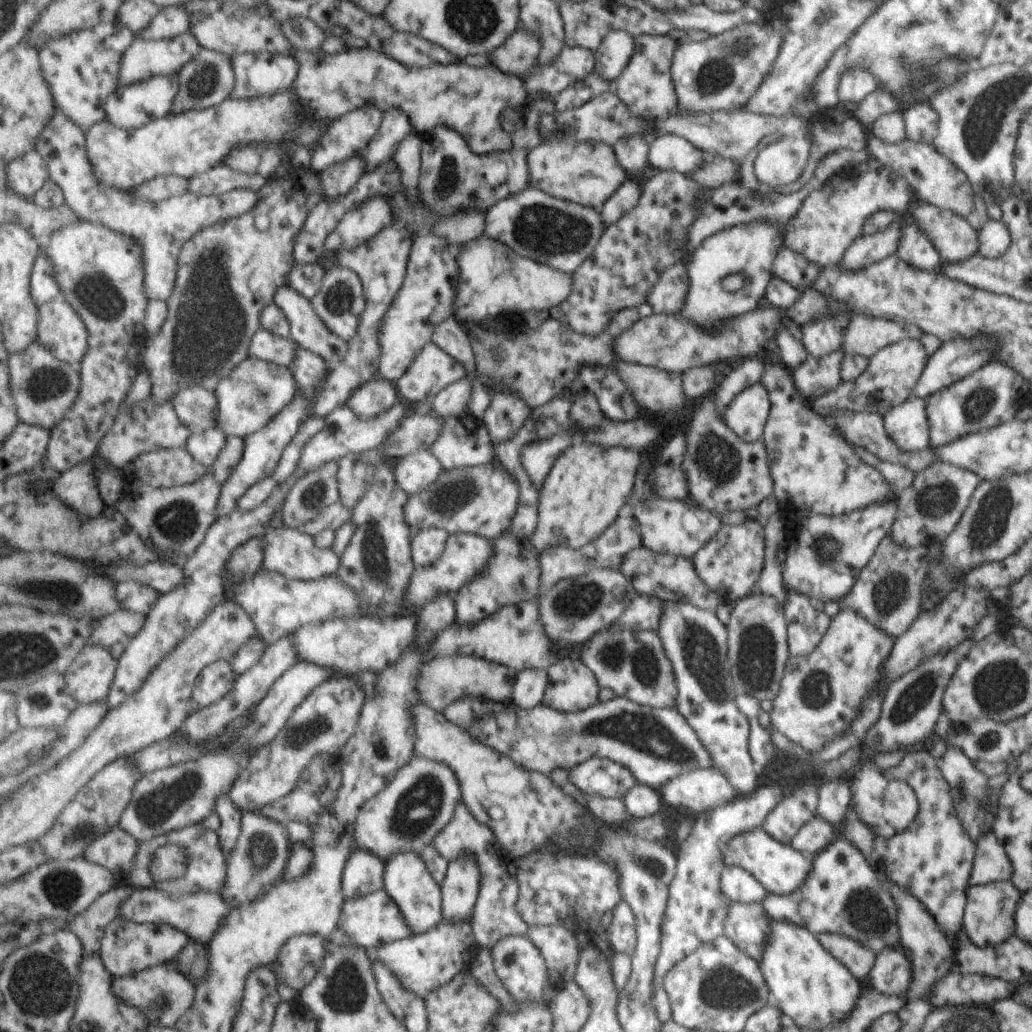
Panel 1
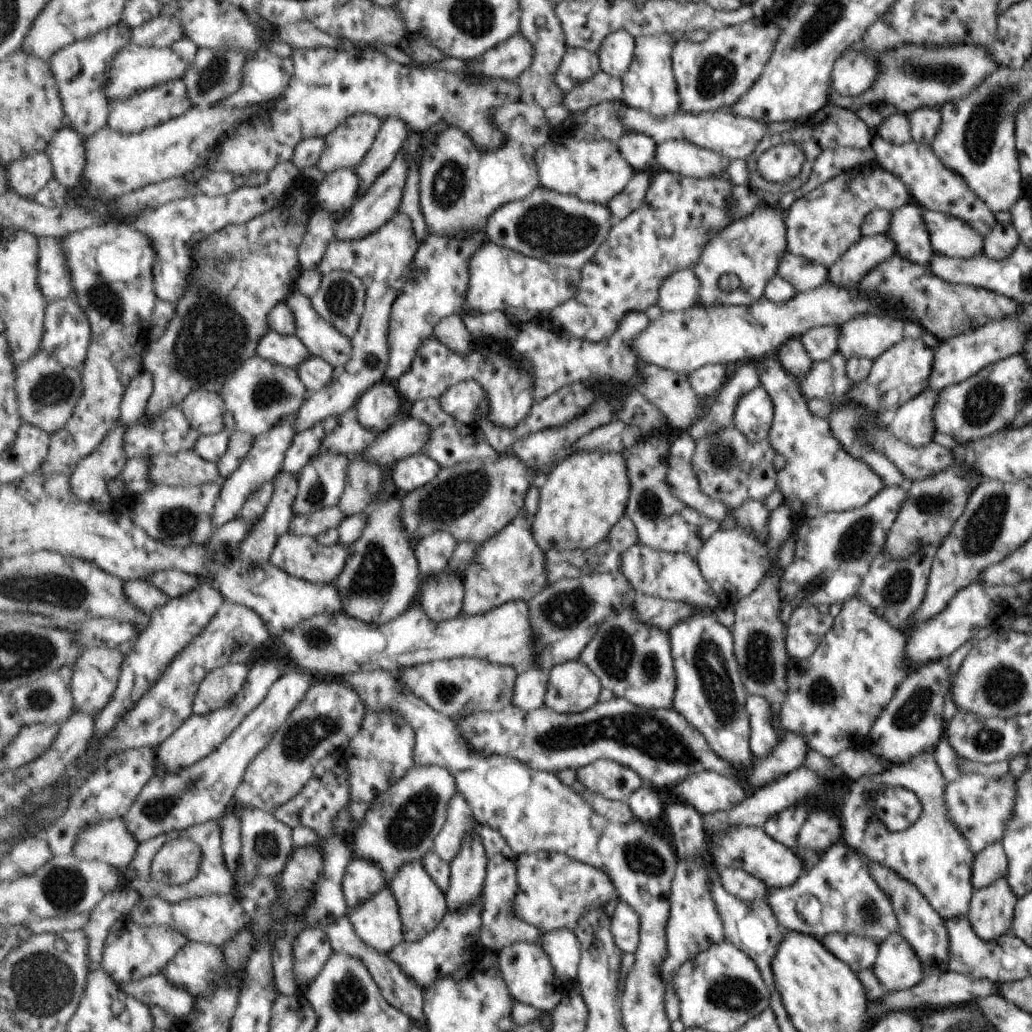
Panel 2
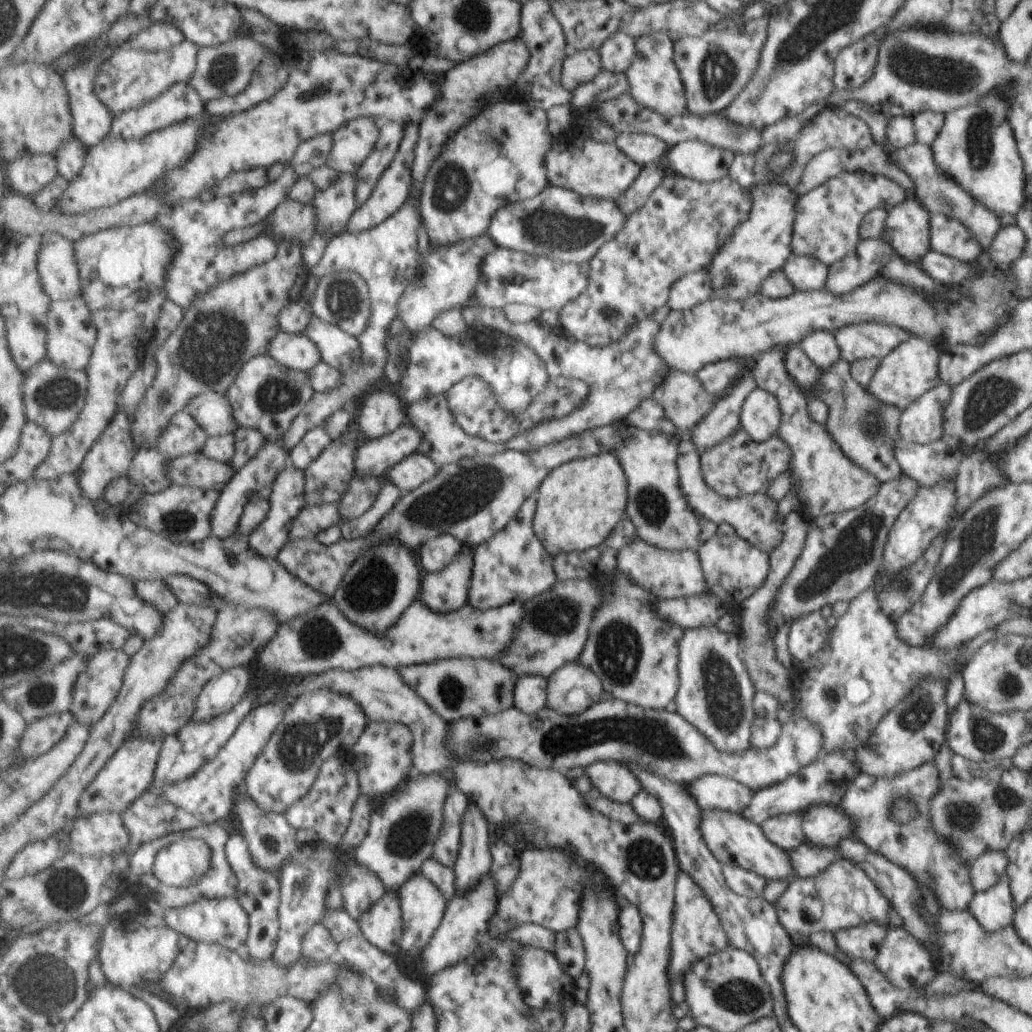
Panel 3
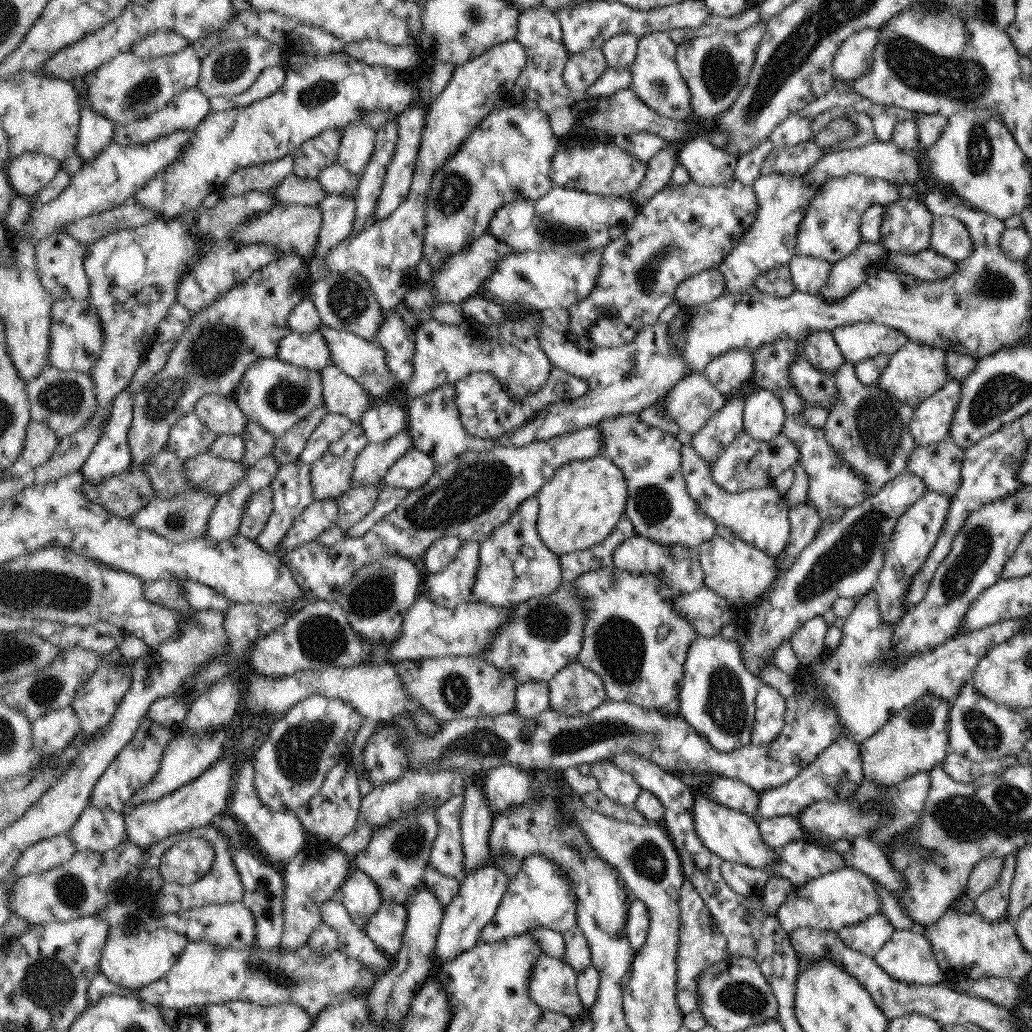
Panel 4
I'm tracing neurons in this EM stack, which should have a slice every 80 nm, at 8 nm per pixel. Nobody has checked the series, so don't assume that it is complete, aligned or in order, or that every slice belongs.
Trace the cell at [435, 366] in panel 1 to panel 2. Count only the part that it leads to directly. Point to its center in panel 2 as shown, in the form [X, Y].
[509, 381]

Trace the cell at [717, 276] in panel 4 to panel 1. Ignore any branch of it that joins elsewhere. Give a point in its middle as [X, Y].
[668, 296]

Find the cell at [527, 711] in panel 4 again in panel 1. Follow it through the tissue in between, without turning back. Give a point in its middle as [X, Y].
[531, 686]

